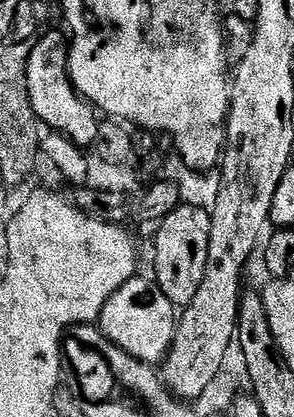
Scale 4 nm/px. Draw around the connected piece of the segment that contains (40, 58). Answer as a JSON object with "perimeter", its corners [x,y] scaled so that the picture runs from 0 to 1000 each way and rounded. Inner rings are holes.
{"perimeter":[[[197,77],[133,84],[112,98],[116,118],[88,141],[95,225],[109,235],[109,264],[160,309],[228,326],[259,348],[330,348],[340,278],[296,242],[265,228],[265,213],[238,192],[238,110],[228,89]]]}

